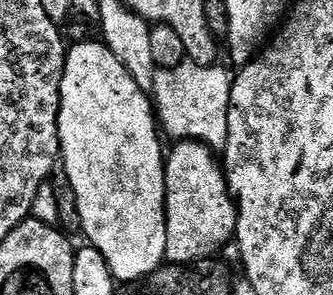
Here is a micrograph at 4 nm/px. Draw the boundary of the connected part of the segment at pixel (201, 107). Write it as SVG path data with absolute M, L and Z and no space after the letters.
M185 61L176 67L156 70L153 106L157 112L157 122L164 132L172 135L175 141L206 143L212 149L223 149L227 145L229 133L229 105L231 104L232 72L227 72L222 65L202 67Z

